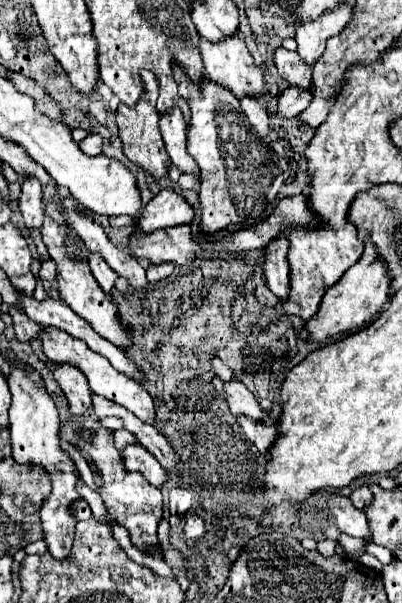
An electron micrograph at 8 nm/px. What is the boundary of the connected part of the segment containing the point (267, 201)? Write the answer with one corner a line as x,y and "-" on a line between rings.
173,66
173,74
179,84
179,96
185,98
191,108
187,150
201,170
201,232
215,234
233,222
253,222
275,202
283,184
277,154
259,138
243,114
239,100
233,98
229,90
213,86
213,82
207,80
203,80
197,90
197,86
185,78
185,70
181,70
181,66

